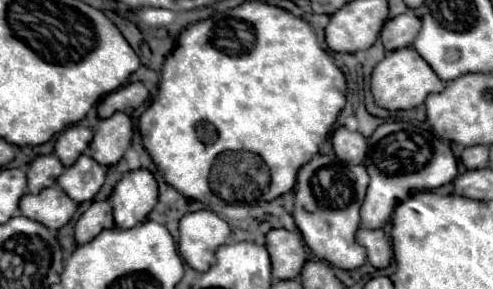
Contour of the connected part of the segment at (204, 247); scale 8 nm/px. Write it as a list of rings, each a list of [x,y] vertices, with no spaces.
[[[193,211],[181,217],[179,221],[179,253],[185,259],[187,265],[191,265],[195,271],[205,271],[209,269],[209,265],[213,265],[213,249],[217,249],[217,245],[223,245],[229,239],[229,225],[227,221],[223,221],[219,215],[215,215],[213,211]]]

